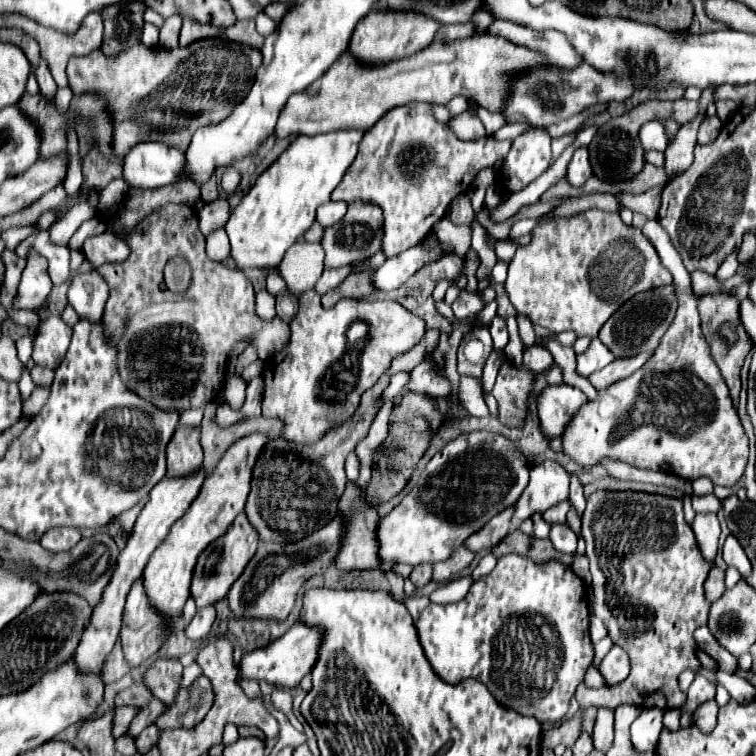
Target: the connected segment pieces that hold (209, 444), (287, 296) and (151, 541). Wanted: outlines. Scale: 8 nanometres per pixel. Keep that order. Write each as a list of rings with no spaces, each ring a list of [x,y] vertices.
[[[209,403],[209,407],[205,407],[205,417],[203,417],[203,425],[201,425],[201,445],[205,451],[205,461],[203,461],[205,475],[209,475],[217,467],[223,453],[237,439],[241,439],[249,433],[265,433],[265,435],[273,435],[273,437],[281,437],[281,433],[283,433],[283,427],[285,427],[283,421],[267,419],[267,417],[249,417],[228,428],[217,429],[217,425],[213,421],[215,407],[217,407],[217,403]]]
[[[283,291],[277,295],[277,315],[283,319],[283,321],[291,321],[293,315],[297,313],[297,297],[291,293],[291,291]]]
[[[203,469],[199,475],[189,475],[183,479],[161,479],[161,483],[157,483],[157,487],[153,487],[153,491],[149,493],[149,501],[145,503],[143,511],[139,513],[135,527],[131,531],[131,535],[127,537],[125,547],[121,549],[119,557],[117,557],[117,565],[115,571],[101,595],[101,601],[95,605],[93,615],[89,619],[89,625],[83,631],[83,637],[73,653],[73,661],[77,665],[77,669],[81,673],[97,673],[103,671],[105,661],[109,657],[109,653],[113,651],[113,645],[117,643],[119,637],[119,629],[121,629],[121,615],[123,615],[123,607],[125,607],[125,597],[131,589],[131,585],[143,575],[143,569],[151,557],[151,553],[155,551],[155,547],[167,537],[171,525],[175,523],[177,517],[181,517],[187,507],[191,505],[191,499],[197,497],[199,487],[203,483]]]

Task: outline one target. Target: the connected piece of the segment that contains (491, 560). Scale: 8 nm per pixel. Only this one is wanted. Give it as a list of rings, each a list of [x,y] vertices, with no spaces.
[[[491,552],[485,555],[472,572],[473,580],[477,581],[481,579],[481,577],[488,575],[494,569],[496,564],[497,558]]]

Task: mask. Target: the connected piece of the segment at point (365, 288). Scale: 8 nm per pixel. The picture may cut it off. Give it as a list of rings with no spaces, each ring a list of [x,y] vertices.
[[[353,271],[349,273],[341,285],[337,285],[335,289],[327,291],[321,297],[321,305],[325,309],[331,309],[339,299],[343,297],[353,297],[353,299],[363,299],[365,295],[373,293],[373,285],[371,285],[371,273],[373,271]]]

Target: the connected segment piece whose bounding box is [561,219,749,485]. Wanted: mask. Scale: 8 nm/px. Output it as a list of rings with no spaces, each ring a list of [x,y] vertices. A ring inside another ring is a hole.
[[[657,219],[647,221],[643,227],[643,233],[657,247],[661,263],[673,275],[675,297],[679,301],[677,315],[675,315],[673,323],[669,325],[667,333],[663,335],[659,347],[655,349],[651,359],[645,363],[645,367],[637,369],[627,379],[617,381],[613,387],[599,391],[595,401],[583,403],[577,409],[577,413],[565,425],[565,431],[561,435],[563,451],[581,469],[591,469],[599,459],[613,457],[613,459],[621,459],[621,461],[627,461],[637,467],[663,469],[663,471],[669,471],[669,473],[675,473],[675,475],[687,479],[687,481],[707,475],[715,485],[735,485],[741,479],[745,463],[748,460],[749,439],[745,435],[741,419],[733,407],[729,389],[725,387],[725,381],[721,379],[721,373],[717,371],[717,365],[713,363],[713,357],[709,355],[709,345],[705,343],[705,337],[701,333],[697,299],[695,299],[693,287],[691,287],[691,275],[685,271],[681,257],[673,249],[669,235],[663,231],[663,227],[657,223]],[[631,411],[639,411],[643,415],[643,421],[633,419]],[[619,427],[627,427],[625,433],[619,433]]]

